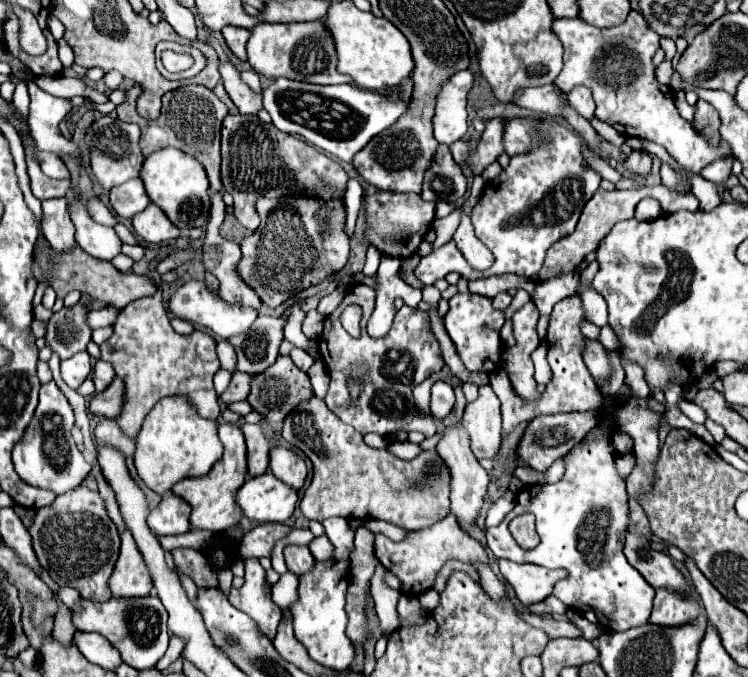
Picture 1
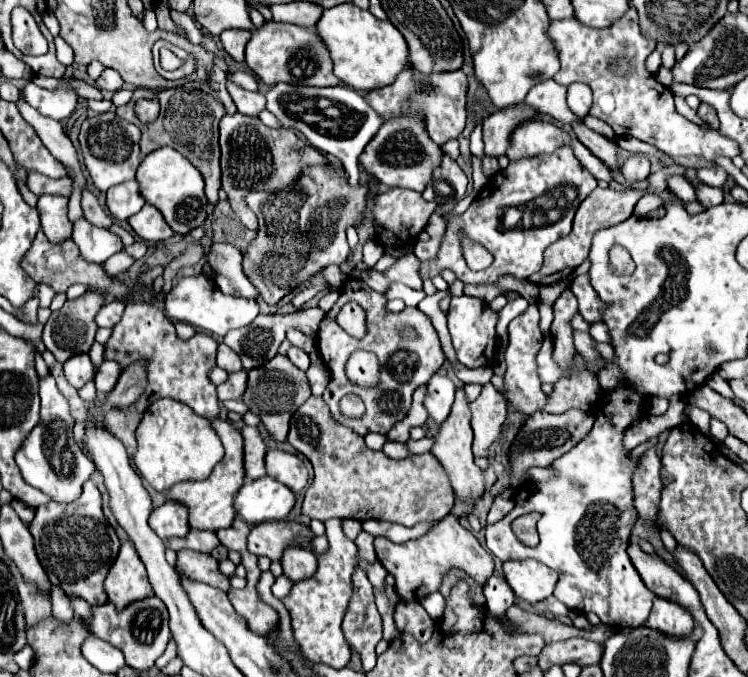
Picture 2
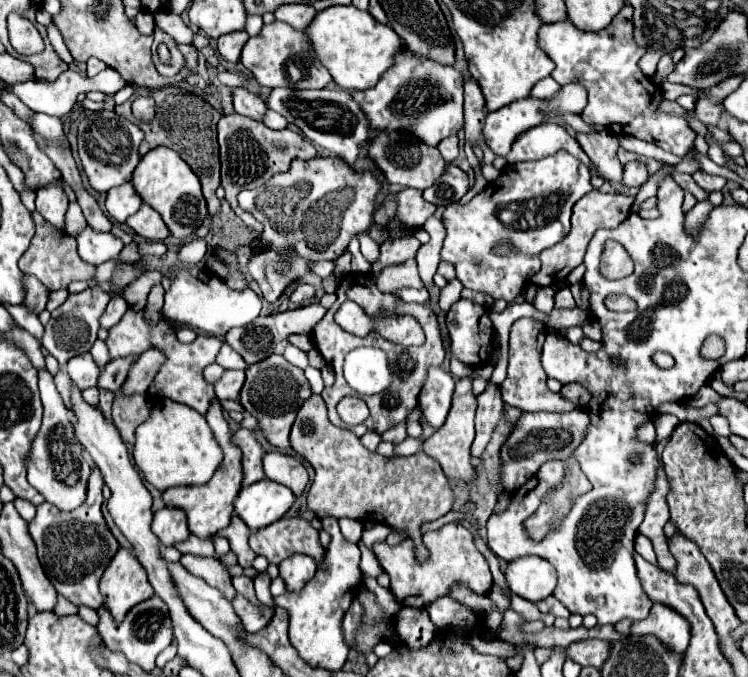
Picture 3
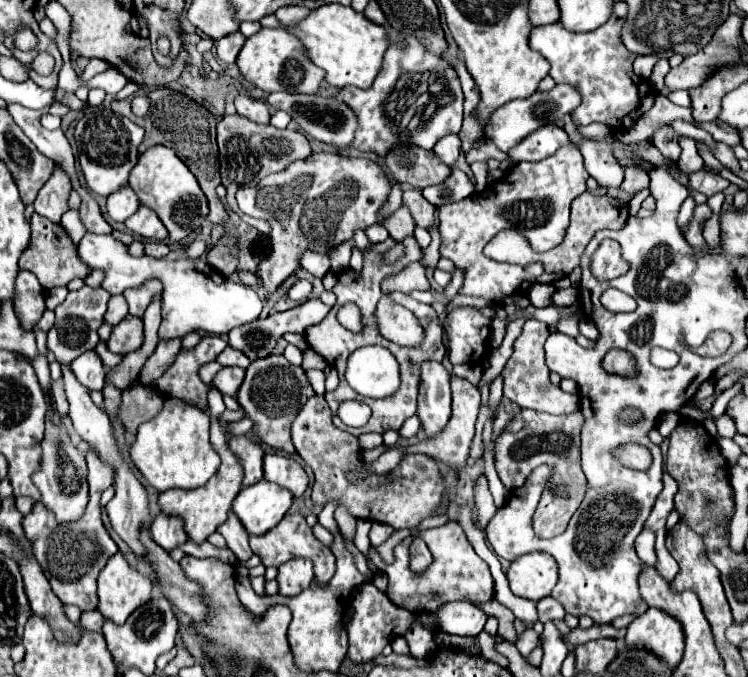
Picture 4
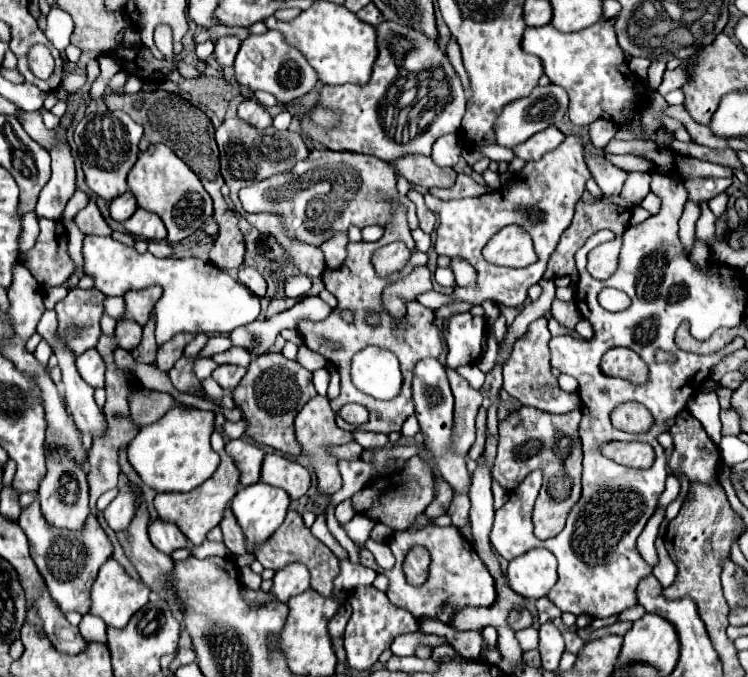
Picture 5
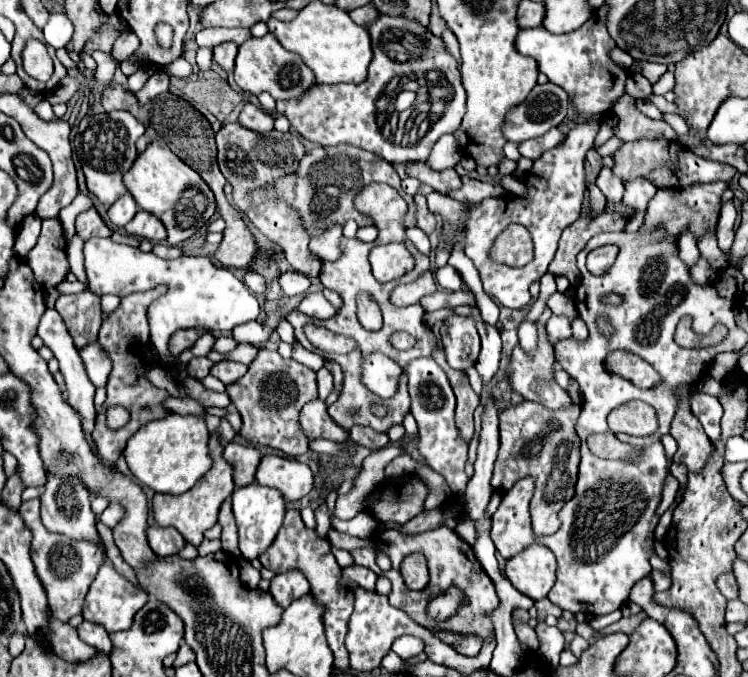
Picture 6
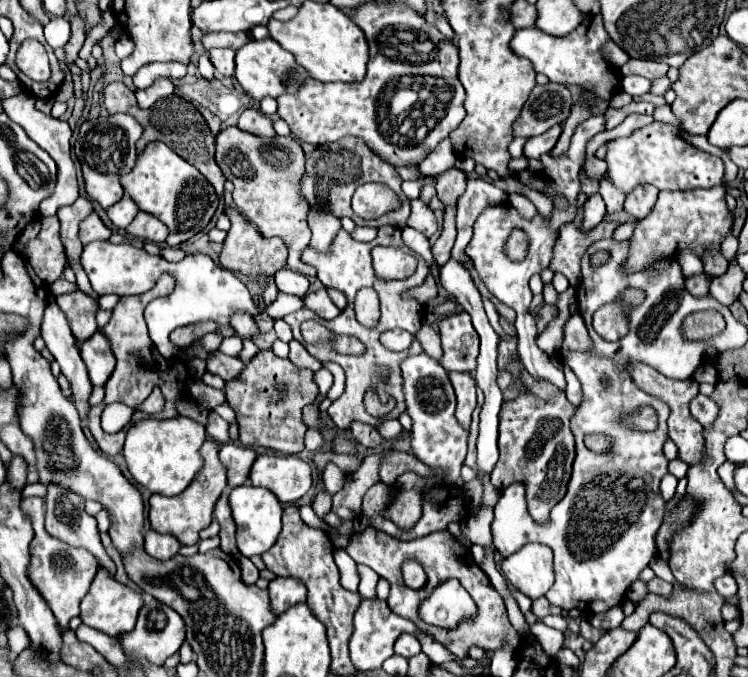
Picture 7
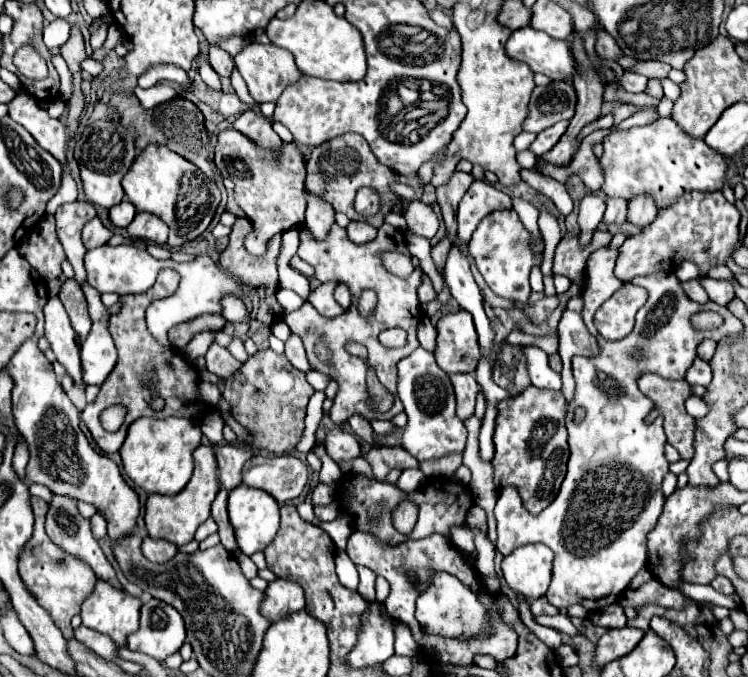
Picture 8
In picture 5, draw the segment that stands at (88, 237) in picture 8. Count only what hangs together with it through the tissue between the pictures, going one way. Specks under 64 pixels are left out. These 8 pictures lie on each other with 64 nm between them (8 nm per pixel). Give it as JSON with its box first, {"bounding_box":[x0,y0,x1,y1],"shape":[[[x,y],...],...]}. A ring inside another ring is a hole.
{"bounding_box":[76,198,112,236],"shape":[[[94,198],[88,200],[88,206],[82,208],[76,214],[76,224],[84,234],[98,234],[98,236],[110,236],[112,228],[106,224],[106,220],[102,218]]]}

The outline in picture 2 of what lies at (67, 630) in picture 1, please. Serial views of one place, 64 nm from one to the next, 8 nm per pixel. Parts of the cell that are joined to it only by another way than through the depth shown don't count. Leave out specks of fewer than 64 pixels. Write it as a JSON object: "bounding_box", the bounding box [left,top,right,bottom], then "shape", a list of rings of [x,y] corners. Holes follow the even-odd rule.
{"bounding_box":[50,586,74,622],"shape":[[[52,586],[50,596],[52,596],[52,616],[54,616],[56,620],[60,620],[60,622],[72,620],[72,618],[74,618],[74,612],[72,612],[72,606],[70,606],[66,594],[60,592],[56,586]]]}

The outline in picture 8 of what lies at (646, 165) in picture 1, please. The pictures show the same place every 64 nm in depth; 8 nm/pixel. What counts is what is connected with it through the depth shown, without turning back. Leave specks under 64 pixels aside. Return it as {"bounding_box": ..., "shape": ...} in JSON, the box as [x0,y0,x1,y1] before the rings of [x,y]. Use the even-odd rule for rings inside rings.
{"bounding_box":[628,196,656,228],"shape":[[[634,196],[628,200],[628,220],[642,228],[648,226],[656,218],[656,202],[650,196]]]}

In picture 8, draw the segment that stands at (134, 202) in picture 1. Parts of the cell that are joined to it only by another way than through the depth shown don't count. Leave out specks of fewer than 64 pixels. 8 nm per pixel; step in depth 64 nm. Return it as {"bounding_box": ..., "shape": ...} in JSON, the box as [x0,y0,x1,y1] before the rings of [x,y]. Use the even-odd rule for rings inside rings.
{"bounding_box":[110,198,136,228],"shape":[[[124,198],[120,204],[110,208],[110,222],[118,228],[126,228],[134,220],[134,216],[136,216],[136,208],[134,204],[130,204],[128,198]]]}

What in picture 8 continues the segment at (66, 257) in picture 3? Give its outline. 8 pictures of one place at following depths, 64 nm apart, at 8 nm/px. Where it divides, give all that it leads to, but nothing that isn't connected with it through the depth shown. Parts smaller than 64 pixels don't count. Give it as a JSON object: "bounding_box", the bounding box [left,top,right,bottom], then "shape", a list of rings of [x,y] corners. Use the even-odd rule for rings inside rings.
{"bounding_box":[18,216,66,280],"shape":[[[44,216],[40,220],[40,230],[28,234],[18,244],[18,252],[28,258],[30,266],[44,278],[54,280],[62,276],[62,260],[66,260],[66,254],[62,250],[62,244],[56,236],[56,224],[54,216]],[[22,244],[22,250],[20,250]]]}

